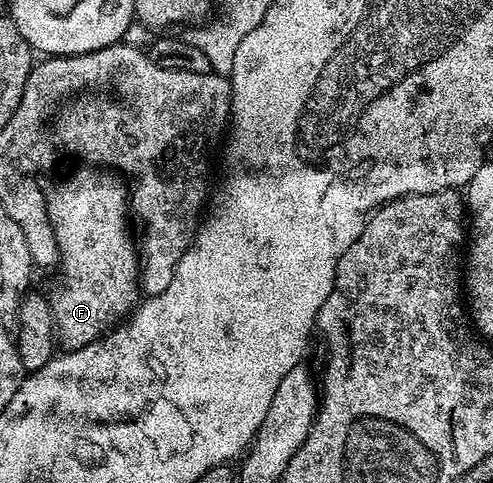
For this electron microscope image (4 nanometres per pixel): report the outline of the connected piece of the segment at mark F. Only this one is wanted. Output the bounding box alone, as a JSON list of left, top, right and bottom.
[46,164,142,351]

